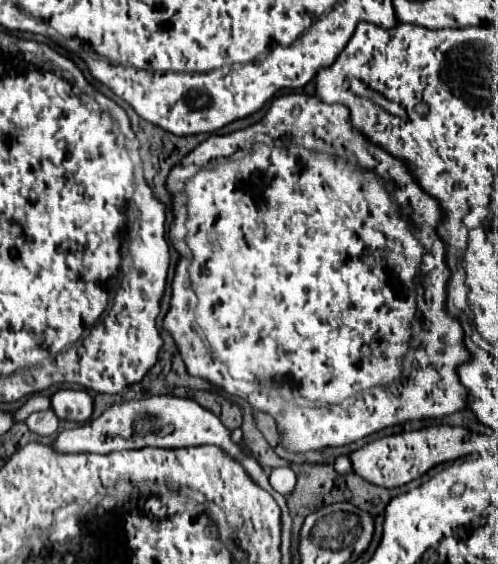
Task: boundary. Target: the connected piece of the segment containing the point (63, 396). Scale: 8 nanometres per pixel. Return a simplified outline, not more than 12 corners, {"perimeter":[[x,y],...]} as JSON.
{"perimeter":[[59,389],[51,409],[59,419],[83,423],[93,399],[83,389]]}

